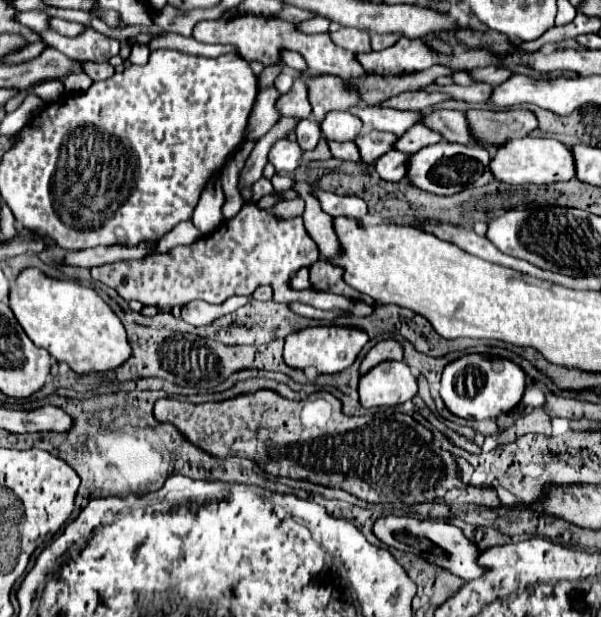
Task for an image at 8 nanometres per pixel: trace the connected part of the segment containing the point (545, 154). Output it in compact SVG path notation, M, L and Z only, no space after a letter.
M513 139L507 141L505 147L499 147L493 161L491 161L491 171L495 179L509 183L509 185L549 185L549 183L559 183L575 177L575 163L573 163L571 147L557 141L557 139Z

